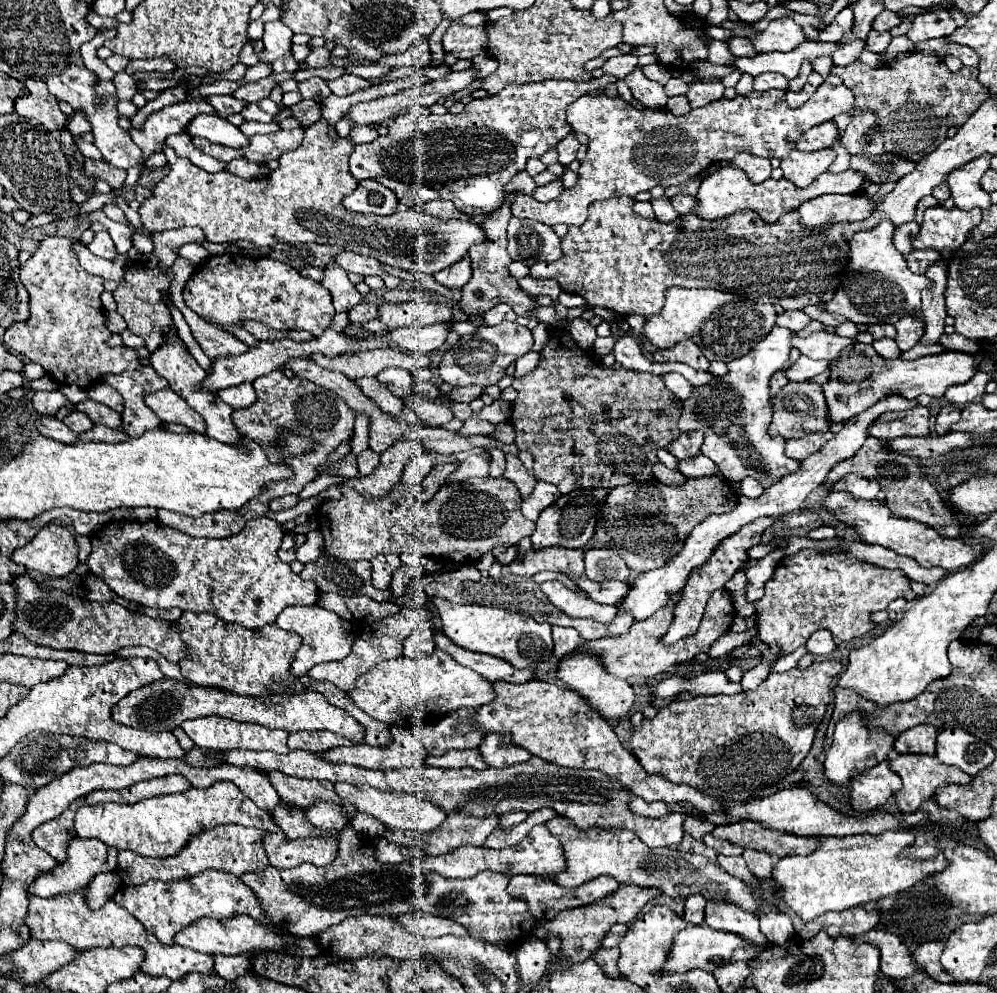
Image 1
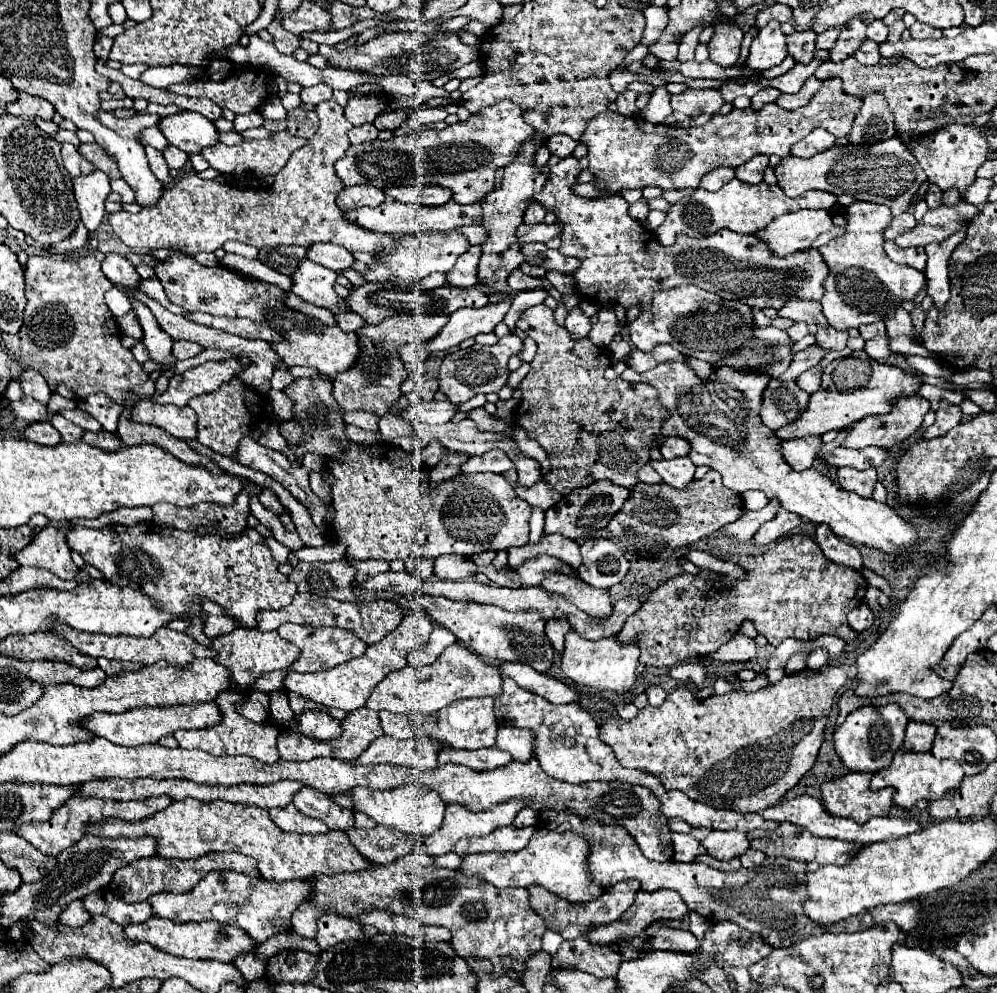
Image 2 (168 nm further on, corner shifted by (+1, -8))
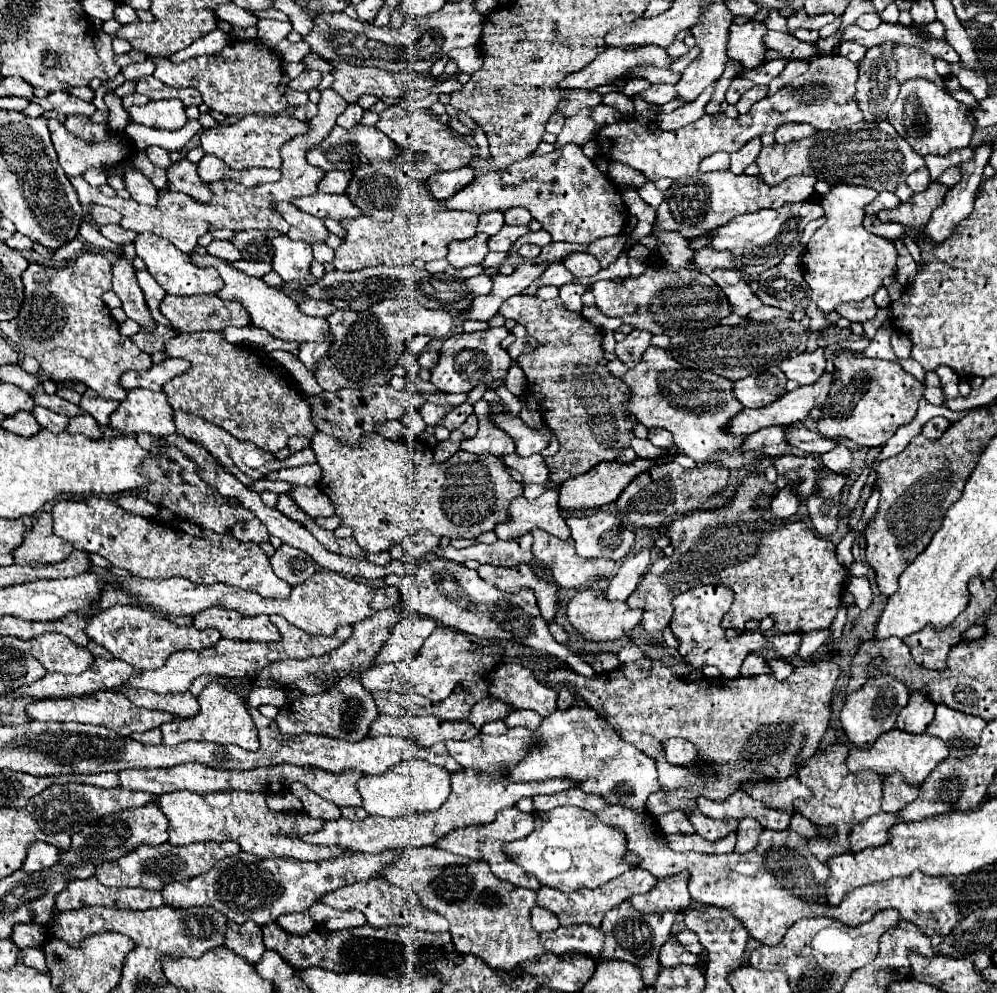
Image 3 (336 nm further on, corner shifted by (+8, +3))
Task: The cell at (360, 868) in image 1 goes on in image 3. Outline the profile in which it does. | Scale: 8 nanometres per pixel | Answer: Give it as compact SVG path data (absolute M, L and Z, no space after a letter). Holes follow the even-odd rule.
M430 845L402 853L394 865L386 867L382 877L392 885L416 891L428 911L446 917L452 943L462 955L476 955L492 969L512 971L544 953L538 933L530 925L536 891L498 879L486 861L472 861Z

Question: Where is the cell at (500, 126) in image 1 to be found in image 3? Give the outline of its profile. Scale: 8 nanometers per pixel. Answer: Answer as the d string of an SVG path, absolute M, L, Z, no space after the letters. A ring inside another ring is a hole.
M354 125L350 129L344 127L334 127L330 131L330 135L316 145L314 149L310 149L310 153L306 153L306 161L310 161L310 165L320 167L324 171L354 171L358 169L358 165L366 165L372 159L384 159L384 161L392 161L398 155L398 147L376 127L366 127L366 125Z

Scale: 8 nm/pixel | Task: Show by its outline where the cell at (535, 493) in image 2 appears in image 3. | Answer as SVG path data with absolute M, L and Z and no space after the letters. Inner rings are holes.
M510 453L506 457L502 457L504 463L510 469L516 469L524 475L526 483L546 483L548 481L548 467L544 463L544 457L540 453L530 455L530 457L518 457L516 453Z

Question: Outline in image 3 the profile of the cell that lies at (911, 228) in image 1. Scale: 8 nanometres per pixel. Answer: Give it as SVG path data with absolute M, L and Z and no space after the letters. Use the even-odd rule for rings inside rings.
M880 193L870 205L866 205L866 213L878 215L878 211L882 211L882 209L896 209L898 203L900 203L900 199L894 193Z

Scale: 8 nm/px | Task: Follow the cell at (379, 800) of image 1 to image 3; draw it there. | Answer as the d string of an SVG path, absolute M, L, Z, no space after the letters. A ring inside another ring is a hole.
M410 759L400 761L382 775L364 775L358 781L358 789L362 795L362 807L370 815L400 817L412 811L436 811L450 793L450 771L426 761Z

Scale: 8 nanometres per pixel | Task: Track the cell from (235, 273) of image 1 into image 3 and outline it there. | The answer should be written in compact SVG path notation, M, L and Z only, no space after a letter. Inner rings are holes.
M142 233L136 237L134 241L136 247L136 255L146 263L146 271L158 281L158 285L168 293L168 295L198 295L198 293L216 293L222 289L222 279L216 273L216 269L202 269L192 265L190 257L186 253L182 253L180 249L176 249L170 241L158 237L158 235L150 235L150 233Z

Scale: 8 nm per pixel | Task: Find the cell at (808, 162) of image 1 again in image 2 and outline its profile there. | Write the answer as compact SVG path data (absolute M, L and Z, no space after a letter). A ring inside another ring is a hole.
M897 136L877 144L863 144L863 146L847 144L843 148L833 146L825 152L815 154L813 158L787 156L775 168L775 176L779 180L779 186L789 198L797 198L807 190L825 190L835 196L847 194L853 196L855 200L885 204L889 206L893 216L903 214L903 210L911 202L909 198L913 198L919 186L927 180L915 156L903 146L903 142Z

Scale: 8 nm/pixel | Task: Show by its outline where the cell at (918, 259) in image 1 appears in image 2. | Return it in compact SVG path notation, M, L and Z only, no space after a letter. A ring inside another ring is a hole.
M885 242L885 252L889 258L893 258L893 262L911 266L915 270L923 270L927 262L923 248L899 248L895 242Z

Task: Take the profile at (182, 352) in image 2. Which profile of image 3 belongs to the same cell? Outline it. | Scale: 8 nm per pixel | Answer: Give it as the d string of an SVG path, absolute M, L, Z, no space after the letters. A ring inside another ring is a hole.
M158 325L154 331L144 331L140 329L138 333L132 335L132 341L144 351L144 353L156 353L156 351L164 351L164 345L168 339L172 339L176 333L174 329L166 327L166 325Z

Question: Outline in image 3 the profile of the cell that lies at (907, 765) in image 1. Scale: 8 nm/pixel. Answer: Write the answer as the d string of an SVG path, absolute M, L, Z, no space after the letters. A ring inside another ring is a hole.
M892 729L888 733L884 733L870 749L858 749L856 745L850 749L848 757L846 757L846 765L850 771L854 773L860 773L860 771L876 771L878 775L886 777L894 771L900 771L904 775L904 779L910 783L910 785L920 785L934 769L936 765L948 757L948 747L944 745L942 739L938 737L932 737L928 733L920 733L920 735L914 735L914 733L906 733L906 731L900 731L900 729Z

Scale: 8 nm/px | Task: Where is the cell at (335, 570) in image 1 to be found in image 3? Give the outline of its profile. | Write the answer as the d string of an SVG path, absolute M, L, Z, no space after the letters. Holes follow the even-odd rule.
M280 545L268 559L274 573L292 587L298 585L300 581L306 581L316 571L314 561L304 551L290 545Z

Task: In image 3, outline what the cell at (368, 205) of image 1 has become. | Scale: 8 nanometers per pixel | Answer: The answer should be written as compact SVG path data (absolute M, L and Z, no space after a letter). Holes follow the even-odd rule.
M328 171L318 183L318 191L342 195L348 187L348 181L350 181L350 171Z

